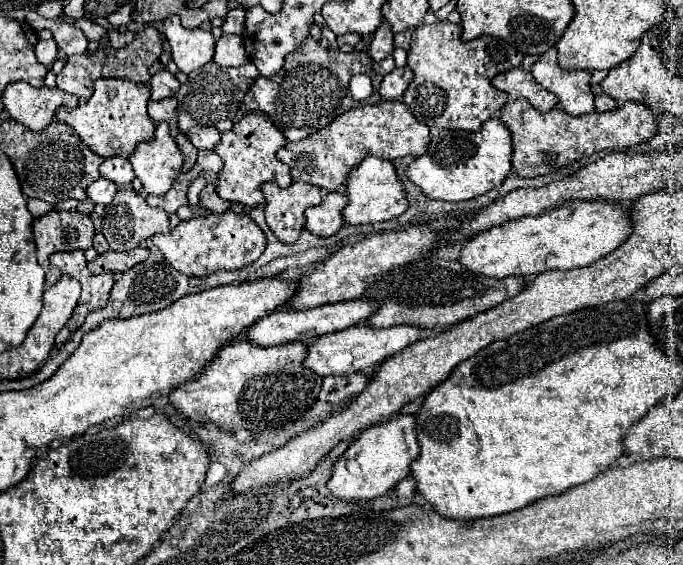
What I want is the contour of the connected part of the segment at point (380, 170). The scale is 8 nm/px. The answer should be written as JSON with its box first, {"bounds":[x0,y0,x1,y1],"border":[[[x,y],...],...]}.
{"bounds":[342,156,408,226],"border":[[[366,156],[366,160],[362,160],[358,166],[352,168],[350,176],[346,178],[346,196],[348,196],[348,204],[342,210],[342,216],[344,216],[344,222],[352,226],[386,222],[386,220],[398,218],[408,208],[406,192],[396,178],[392,162],[386,162],[378,156]]]}

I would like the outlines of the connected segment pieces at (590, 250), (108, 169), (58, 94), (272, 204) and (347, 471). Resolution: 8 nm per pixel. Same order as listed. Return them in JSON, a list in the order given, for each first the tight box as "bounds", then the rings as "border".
[{"bounds":[458,202,630,278],"border":[[[568,202],[562,208],[544,212],[540,216],[510,220],[502,226],[494,226],[486,232],[462,244],[458,262],[462,268],[470,268],[474,274],[490,278],[534,278],[546,270],[570,270],[588,266],[598,258],[610,254],[630,234],[628,212],[612,202]]]},{"bounds":[100,156,134,186],"border":[[[122,156],[104,158],[104,162],[102,162],[102,166],[100,166],[100,174],[102,174],[106,180],[112,180],[112,182],[118,184],[118,186],[128,186],[128,184],[134,180],[132,164],[130,164],[128,158],[122,158]]]},{"bounds":[4,82,78,130],"border":[[[12,82],[4,90],[4,108],[26,128],[44,130],[60,106],[78,106],[78,96],[60,88],[34,88],[26,82]]]},{"bounds":[262,182,322,242],"border":[[[274,182],[262,184],[264,214],[270,230],[280,242],[298,240],[304,230],[304,210],[320,204],[322,192],[318,186],[306,182],[294,182],[288,188],[280,188]]]},{"bounds":[328,416,418,500],"border":[[[394,416],[388,422],[370,426],[356,436],[346,452],[336,460],[328,490],[340,500],[372,500],[384,496],[400,480],[408,476],[410,462],[418,456],[418,444],[414,434],[414,416]]]}]

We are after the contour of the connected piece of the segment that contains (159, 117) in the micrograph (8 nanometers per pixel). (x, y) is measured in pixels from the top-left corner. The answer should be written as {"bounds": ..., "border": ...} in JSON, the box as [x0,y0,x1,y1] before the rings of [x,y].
{"bounds":[148,98,178,136],"border":[[[164,98],[164,100],[158,100],[158,102],[148,102],[148,114],[156,124],[158,122],[168,122],[172,136],[178,134],[178,128],[176,128],[178,100],[176,98]]]}

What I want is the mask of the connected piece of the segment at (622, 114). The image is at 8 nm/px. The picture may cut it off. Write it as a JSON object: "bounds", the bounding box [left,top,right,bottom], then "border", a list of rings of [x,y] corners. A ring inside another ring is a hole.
{"bounds":[500,98,656,178],"border":[[[518,98],[508,102],[500,110],[500,120],[508,126],[512,134],[512,166],[518,176],[534,178],[540,174],[548,174],[558,170],[574,160],[598,154],[598,152],[614,152],[626,150],[636,144],[648,142],[656,134],[656,122],[650,110],[638,102],[626,102],[612,112],[590,112],[584,116],[570,116],[560,110],[538,112],[526,98]]]}

